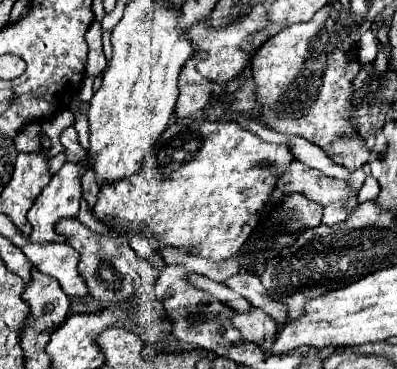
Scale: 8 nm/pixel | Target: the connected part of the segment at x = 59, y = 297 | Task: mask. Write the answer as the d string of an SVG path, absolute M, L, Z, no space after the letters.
M32 269L32 281L28 291L22 293L22 299L26 299L30 305L30 317L26 325L34 327L36 331L46 331L50 327L56 329L68 315L68 297L60 289L60 283L38 269Z

